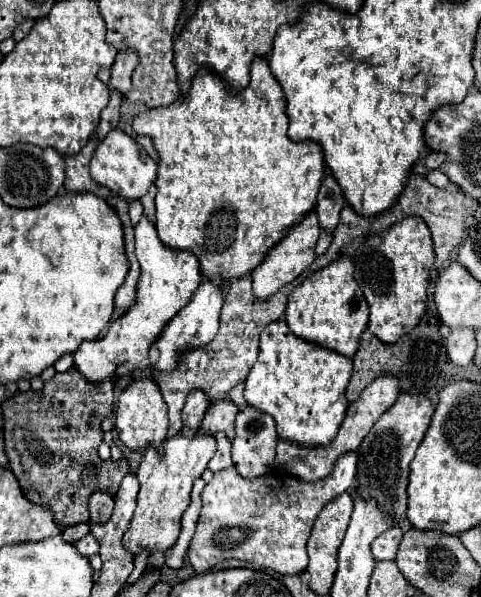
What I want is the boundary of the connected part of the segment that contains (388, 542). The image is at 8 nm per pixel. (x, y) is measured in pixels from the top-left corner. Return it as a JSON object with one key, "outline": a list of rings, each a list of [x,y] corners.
{"outline":[[[390,527],[386,529],[380,537],[374,539],[372,543],[372,555],[376,561],[394,561],[396,559],[396,551],[402,539],[402,531],[400,527]]]}

